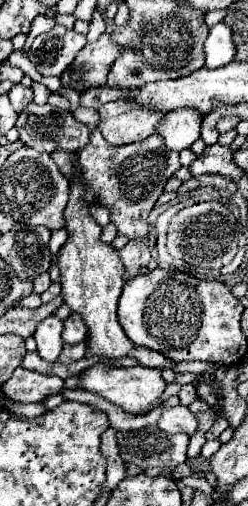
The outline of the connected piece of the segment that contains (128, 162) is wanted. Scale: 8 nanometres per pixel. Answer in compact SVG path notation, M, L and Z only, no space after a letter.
M94 129L90 133L90 145L78 153L78 159L80 159L80 167L82 167L86 183L96 193L96 201L110 211L110 221L116 225L118 235L124 235L128 239L146 239L146 235L148 235L148 213L152 211L154 203L162 195L164 183L180 169L178 153L168 151L164 147L160 135L150 135L146 141L140 141L140 143L110 147L102 137L101 132Z

